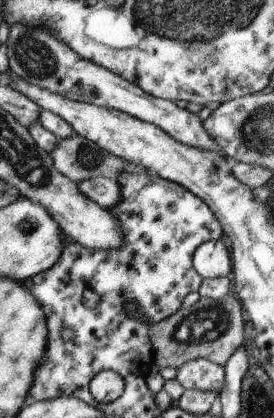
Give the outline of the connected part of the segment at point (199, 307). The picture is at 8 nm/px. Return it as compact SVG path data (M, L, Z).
M226 294L216 301L200 297L189 308L180 307L167 319L148 324L148 338L154 360L152 364L160 369L178 368L190 360L203 358L224 366L232 352L242 344L242 330L242 306L234 294Z

